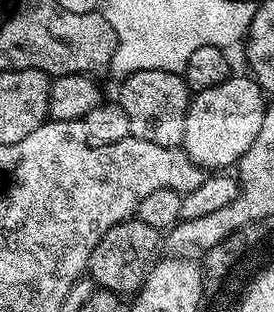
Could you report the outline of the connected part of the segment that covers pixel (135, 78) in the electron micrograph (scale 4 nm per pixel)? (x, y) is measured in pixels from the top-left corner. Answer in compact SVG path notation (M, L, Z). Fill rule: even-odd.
M147 69L124 76L120 83L119 102L123 113L127 113L130 136L164 147L181 147L183 125L187 121L187 109L191 98L184 74L176 71Z

